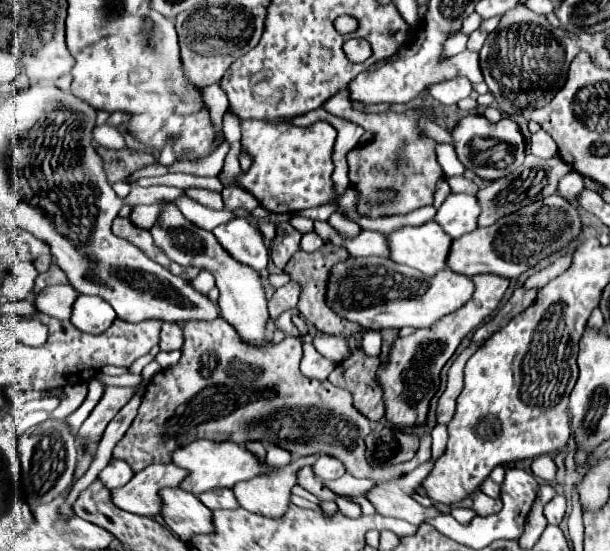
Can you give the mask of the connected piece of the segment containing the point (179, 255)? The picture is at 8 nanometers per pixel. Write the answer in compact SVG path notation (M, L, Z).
M161 203L161 211L159 211L159 219L157 223L149 229L149 233L153 235L153 241L157 243L157 247L175 263L183 265L183 267L199 267L209 271L215 277L215 287L219 289L219 309L221 315L227 323L231 323L237 333L241 335L243 341L251 343L251 345L263 345L267 341L267 333L265 333L265 323L269 319L267 313L267 299L265 299L265 291L261 285L261 277L257 271L253 271L251 267L245 267L243 263L237 263L219 243L217 239L193 225L191 221L187 221L181 211L177 209L177 205L173 203Z

